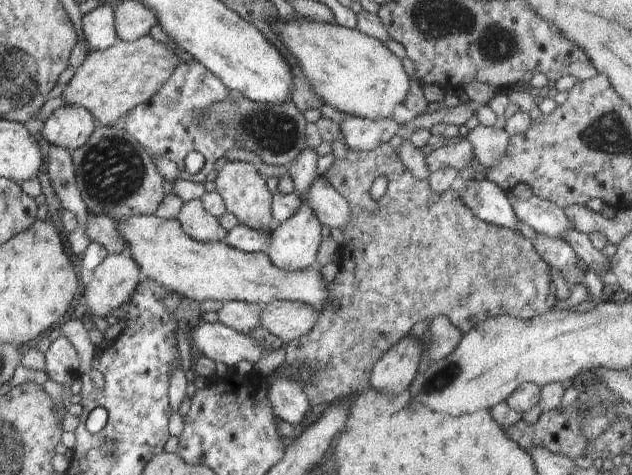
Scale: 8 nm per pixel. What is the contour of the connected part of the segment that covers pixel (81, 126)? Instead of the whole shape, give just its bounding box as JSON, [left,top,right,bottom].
[41,105,95,151]

